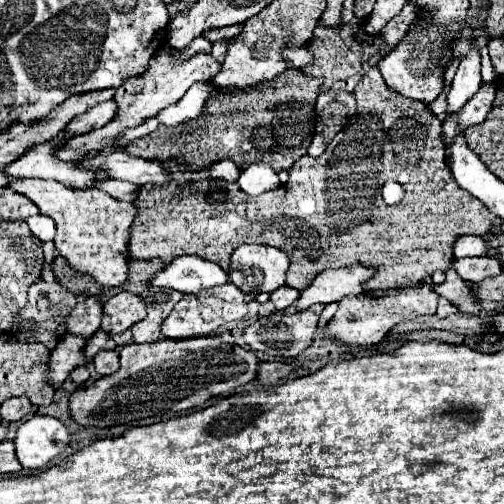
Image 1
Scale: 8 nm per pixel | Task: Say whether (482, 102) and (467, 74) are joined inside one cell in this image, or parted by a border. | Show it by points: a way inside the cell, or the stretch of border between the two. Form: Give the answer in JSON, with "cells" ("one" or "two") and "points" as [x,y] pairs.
{"cells":"two","points":[[444,116],[450,117],[459,114],[460,110],[463,110],[464,106],[472,100],[483,84]]}

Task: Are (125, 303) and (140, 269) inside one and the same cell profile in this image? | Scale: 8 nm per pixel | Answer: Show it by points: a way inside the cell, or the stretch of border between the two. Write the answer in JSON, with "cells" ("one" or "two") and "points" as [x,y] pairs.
{"cells":"two","points":[[102,304],[106,300],[108,300],[109,297],[119,294],[120,292],[129,292],[130,294],[135,294],[136,296],[142,297]]}

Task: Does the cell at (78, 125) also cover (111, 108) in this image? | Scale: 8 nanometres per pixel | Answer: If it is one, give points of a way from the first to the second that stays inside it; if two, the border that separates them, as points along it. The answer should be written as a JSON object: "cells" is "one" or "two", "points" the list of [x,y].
{"cells":"one","points":[[94,116]]}

